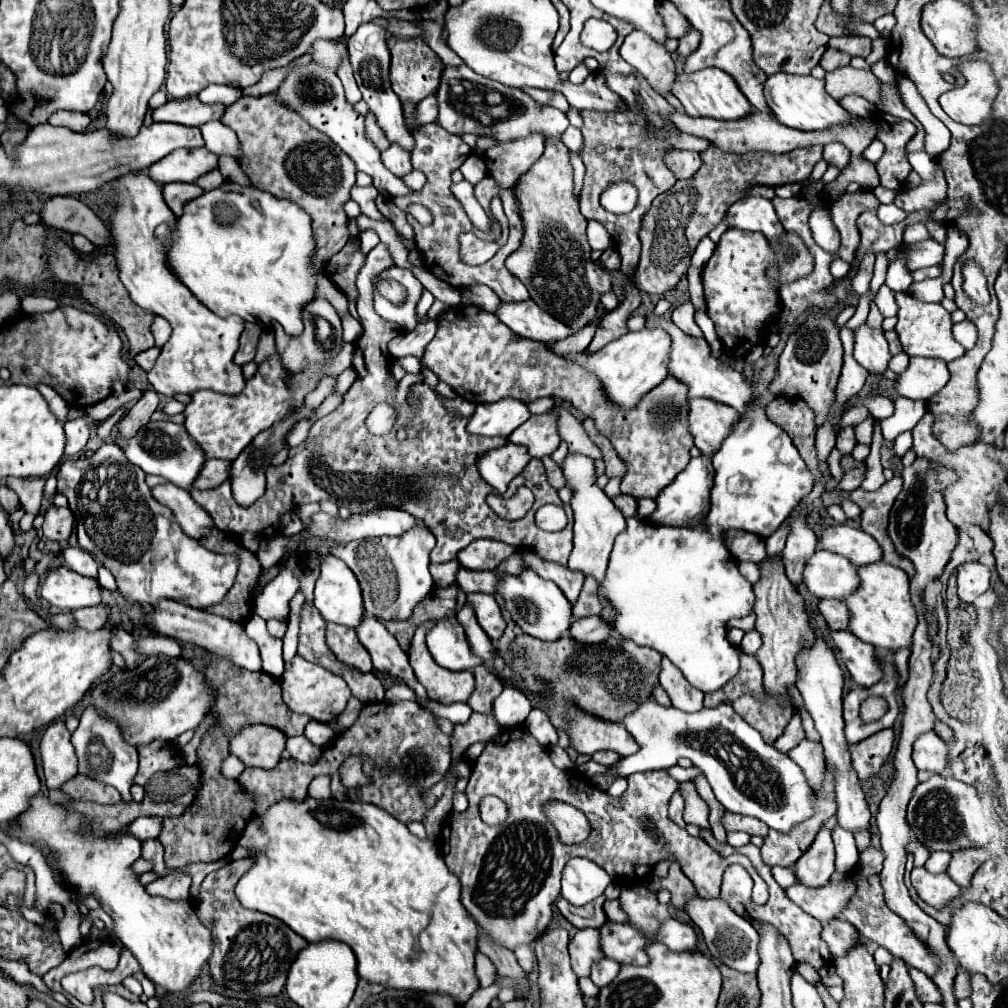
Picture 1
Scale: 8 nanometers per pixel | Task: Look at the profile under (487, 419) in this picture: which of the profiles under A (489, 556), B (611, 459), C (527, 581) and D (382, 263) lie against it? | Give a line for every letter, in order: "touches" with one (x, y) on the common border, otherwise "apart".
A: apart
B: apart
C: apart
D: touches (481, 435)

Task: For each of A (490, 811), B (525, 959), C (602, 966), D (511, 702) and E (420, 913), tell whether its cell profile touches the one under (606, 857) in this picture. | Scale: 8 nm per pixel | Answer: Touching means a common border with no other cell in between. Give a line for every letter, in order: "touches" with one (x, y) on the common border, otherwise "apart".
A: touches (497, 798)
B: touches (522, 944)
C: apart
D: touches (512, 728)
E: touches (460, 886)

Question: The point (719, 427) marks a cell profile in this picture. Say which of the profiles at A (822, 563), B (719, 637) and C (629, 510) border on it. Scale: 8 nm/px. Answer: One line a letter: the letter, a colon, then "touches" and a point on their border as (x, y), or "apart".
A: apart
B: touches (726, 436)
C: apart

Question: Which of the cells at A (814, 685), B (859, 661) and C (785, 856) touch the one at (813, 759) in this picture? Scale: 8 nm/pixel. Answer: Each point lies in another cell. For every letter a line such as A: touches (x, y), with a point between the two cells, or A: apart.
A: touches (824, 754)
B: apart
C: touches (822, 786)

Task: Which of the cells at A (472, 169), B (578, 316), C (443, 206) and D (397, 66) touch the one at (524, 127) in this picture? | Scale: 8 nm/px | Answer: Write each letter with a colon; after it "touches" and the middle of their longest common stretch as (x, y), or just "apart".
A: apart
B: touches (552, 139)
C: touches (446, 130)
D: touches (440, 80)

